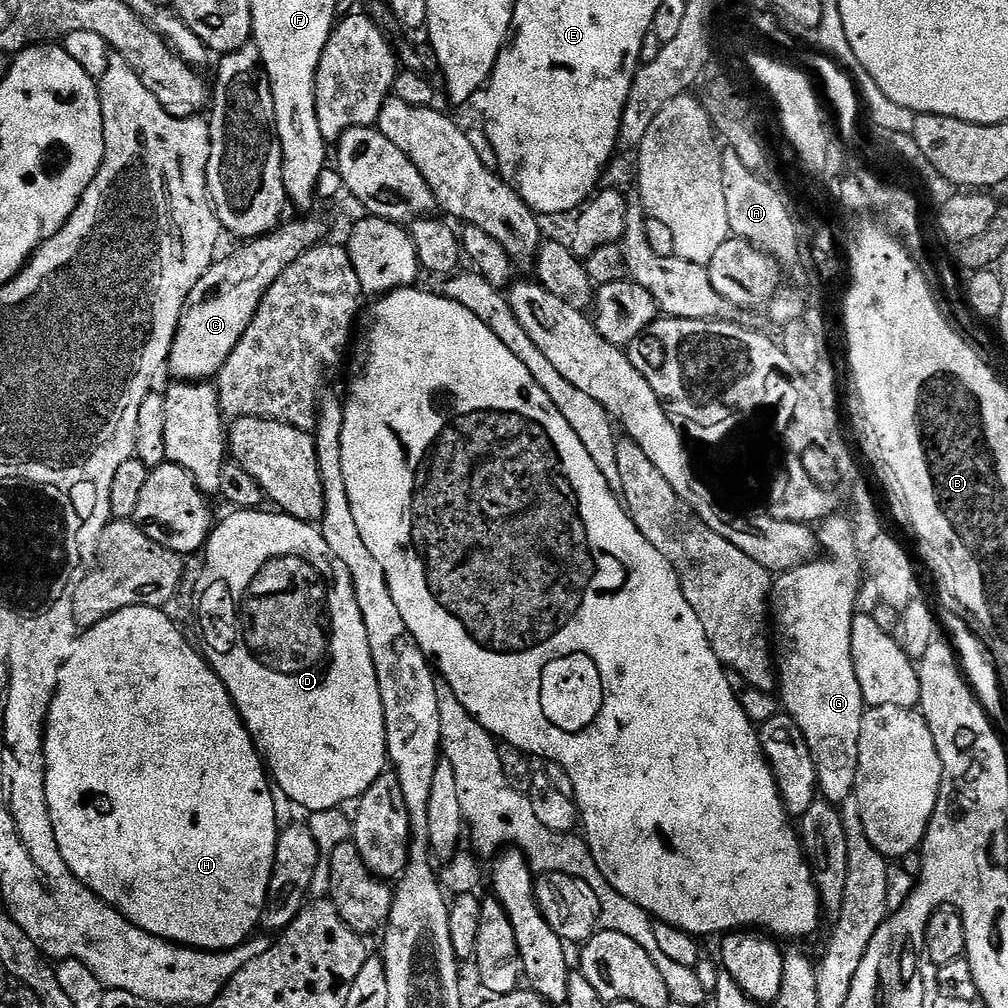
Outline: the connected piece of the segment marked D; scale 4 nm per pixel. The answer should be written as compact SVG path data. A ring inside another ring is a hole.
M276 510L264 511L229 511L229 516L221 524L219 521L213 527L212 535L209 536L203 549L204 593L200 596L200 628L204 631L205 648L202 648L202 655L216 671L216 677L226 686L230 698L244 719L244 725L248 727L252 741L260 751L271 779L286 790L286 794L293 800L297 809L305 808L305 813L311 814L359 801L360 797L366 794L366 790L370 790L370 786L374 786L377 778L389 767L384 703L374 670L366 622L362 610L358 608L356 590L352 585L350 570L346 570L346 562L342 562L333 554L323 531L315 523L299 520Z

